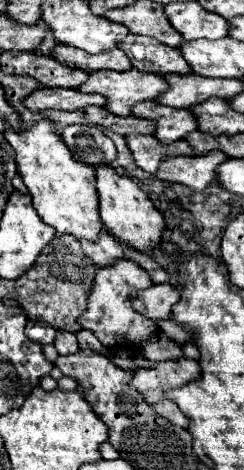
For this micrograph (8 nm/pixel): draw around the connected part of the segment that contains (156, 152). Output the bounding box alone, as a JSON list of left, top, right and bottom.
[126,136,194,174]

